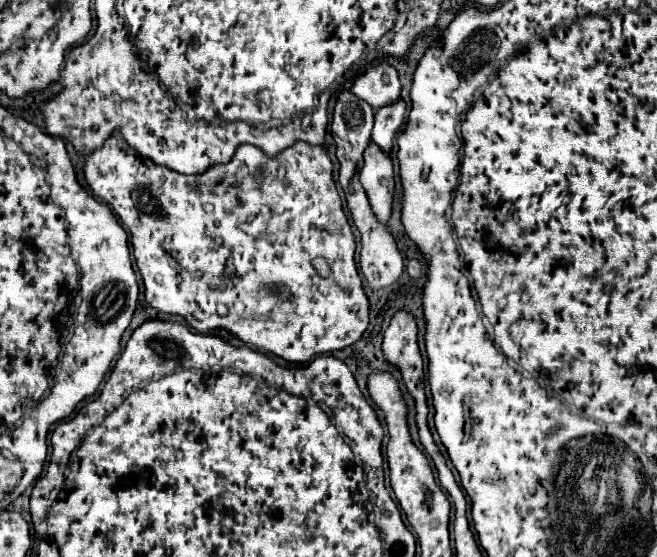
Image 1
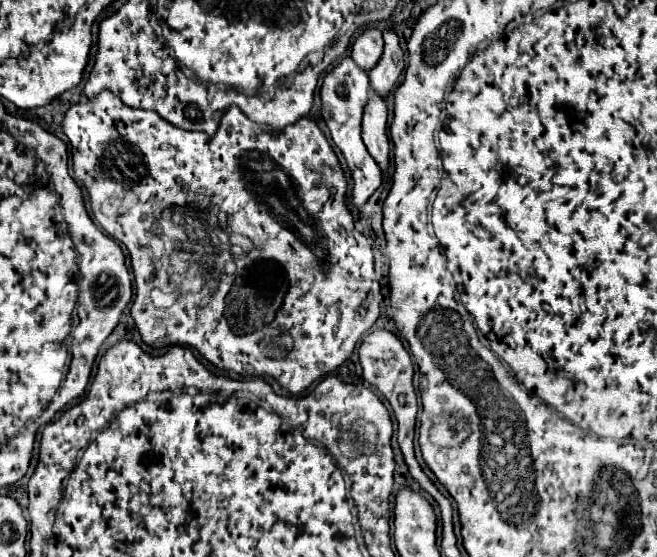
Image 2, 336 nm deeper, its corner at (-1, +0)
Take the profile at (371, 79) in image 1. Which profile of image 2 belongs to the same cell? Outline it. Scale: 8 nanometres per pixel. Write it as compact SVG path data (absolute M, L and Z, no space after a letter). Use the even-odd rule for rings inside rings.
M377 28L363 30L351 44L351 58L363 70L371 70L379 62L381 54L383 54L383 38L381 30Z

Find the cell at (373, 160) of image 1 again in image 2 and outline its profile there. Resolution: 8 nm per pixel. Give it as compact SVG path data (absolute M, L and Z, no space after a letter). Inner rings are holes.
M369 92L363 108L363 142L381 170L389 166L389 138L387 138L387 104L377 92Z

